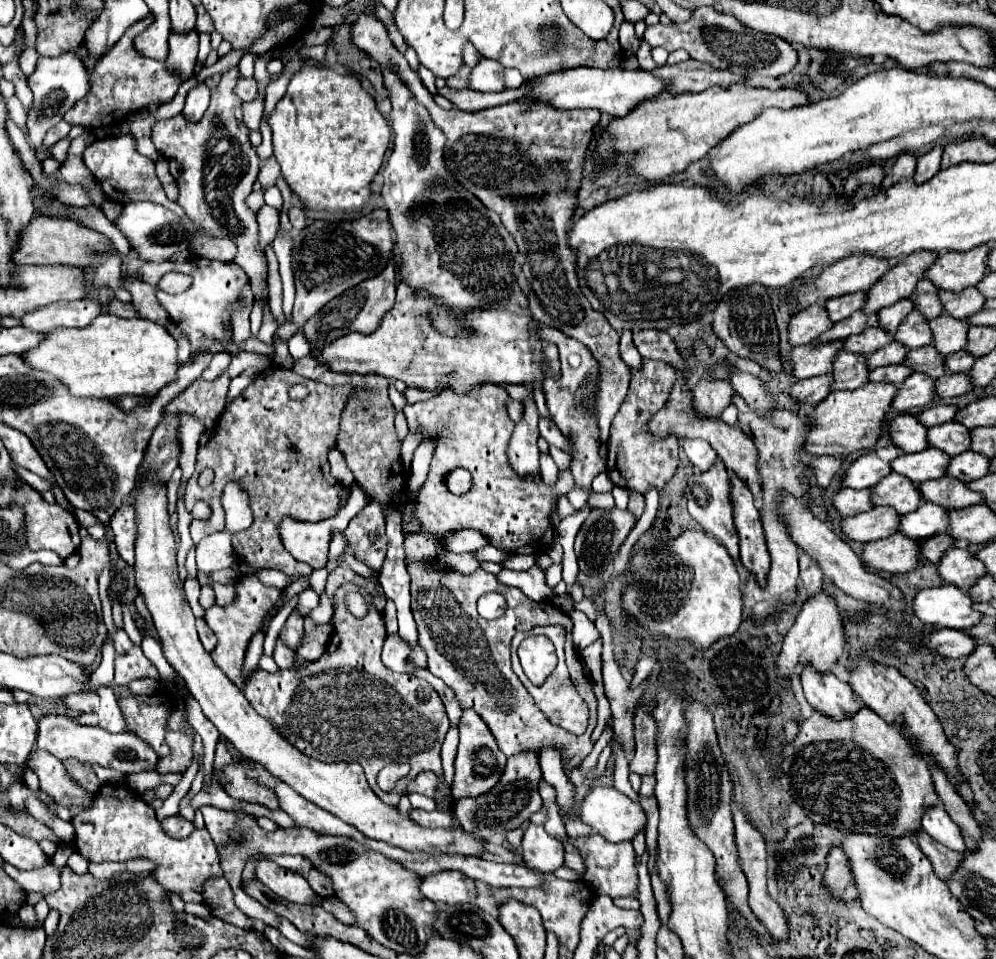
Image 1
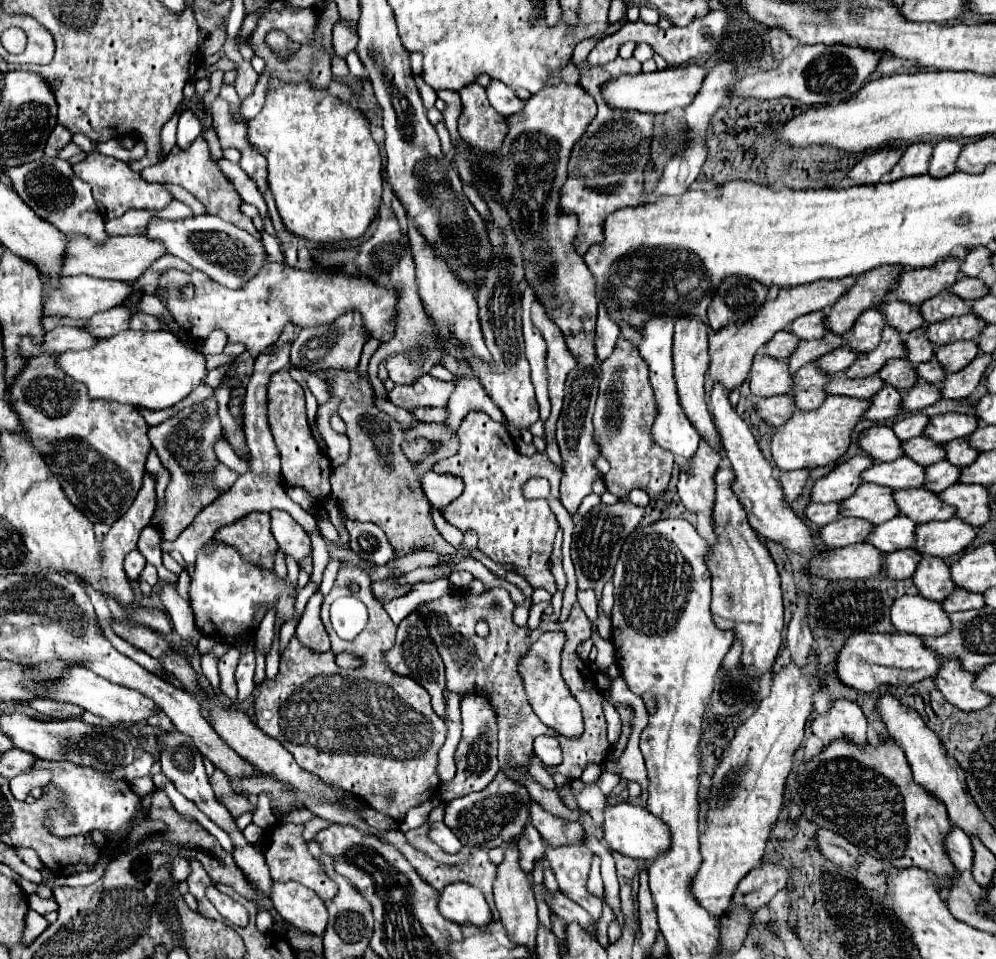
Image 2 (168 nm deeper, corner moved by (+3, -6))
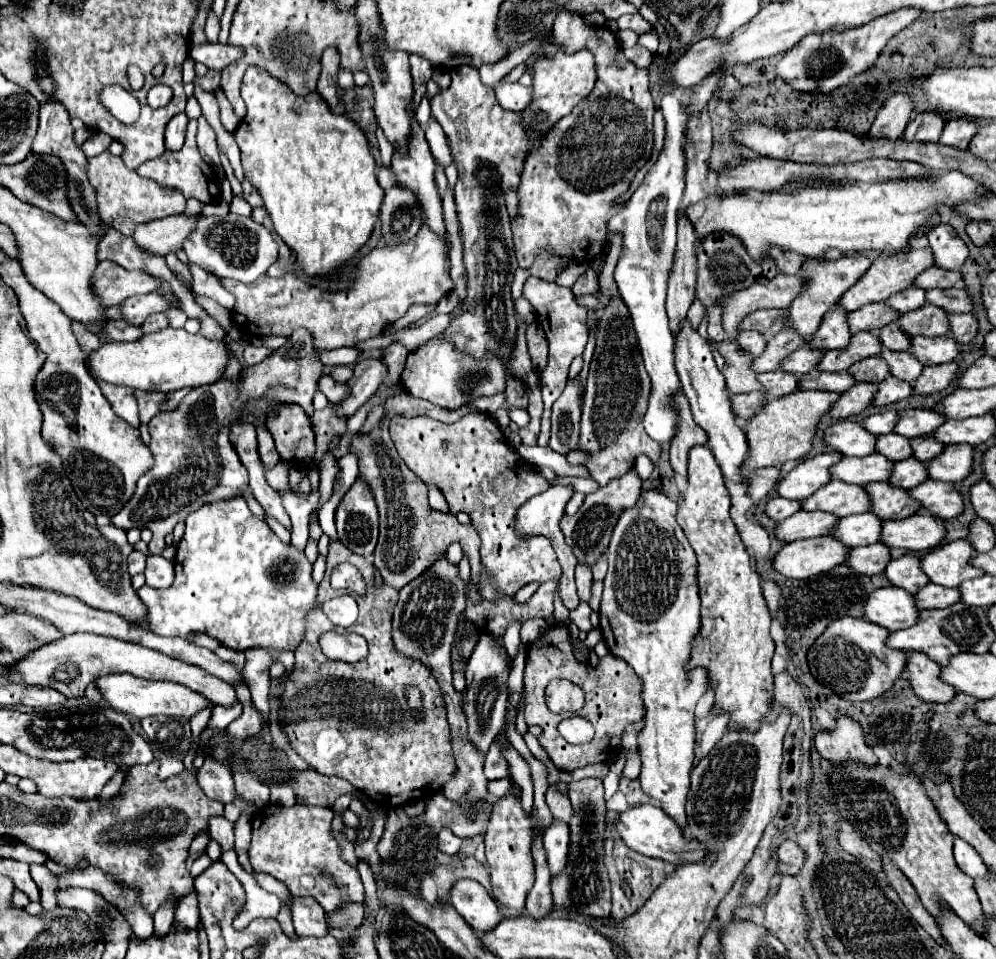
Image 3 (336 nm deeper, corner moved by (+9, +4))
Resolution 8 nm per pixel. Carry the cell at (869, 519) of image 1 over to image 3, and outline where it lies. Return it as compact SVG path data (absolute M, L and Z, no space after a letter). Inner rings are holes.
M798 511L796 515L784 519L776 527L776 537L780 541L798 541L798 539L810 539L810 537L820 537L820 535L830 535L832 525L836 525L838 517L832 517L832 513L808 513L808 511Z

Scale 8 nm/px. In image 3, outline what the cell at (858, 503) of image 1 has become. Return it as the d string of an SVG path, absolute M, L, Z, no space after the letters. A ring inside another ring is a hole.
M774 497L766 505L766 515L776 519L776 521L782 521L798 511L800 511L800 501L788 501L784 497Z

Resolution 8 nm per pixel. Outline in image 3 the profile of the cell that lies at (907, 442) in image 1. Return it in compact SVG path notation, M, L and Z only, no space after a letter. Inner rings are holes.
M840 421L828 427L824 441L844 457L866 457L876 451L876 435L866 433L858 421Z

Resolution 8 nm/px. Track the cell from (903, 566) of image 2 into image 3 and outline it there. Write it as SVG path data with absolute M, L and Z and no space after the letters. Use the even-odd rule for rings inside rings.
M882 541L876 545L856 547L848 555L848 565L854 567L858 573L864 573L864 575L884 573L888 561L890 561L890 547L882 545Z

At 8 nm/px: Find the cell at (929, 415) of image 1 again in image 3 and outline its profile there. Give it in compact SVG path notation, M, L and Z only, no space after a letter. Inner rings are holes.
M882 411L882 413L870 415L870 417L864 421L864 427L866 427L870 433L876 433L876 435L892 433L894 427L896 427L896 417L898 417L898 411Z

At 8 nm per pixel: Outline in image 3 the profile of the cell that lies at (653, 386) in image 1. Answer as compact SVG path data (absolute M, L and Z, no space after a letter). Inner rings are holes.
M622 299L608 301L596 333L596 351L588 373L580 431L580 447L590 453L586 467L590 477L602 487L608 485L608 481L628 473L638 455L646 455L654 465L660 461L660 443L652 441L642 425L648 395L650 377L642 365L630 313Z

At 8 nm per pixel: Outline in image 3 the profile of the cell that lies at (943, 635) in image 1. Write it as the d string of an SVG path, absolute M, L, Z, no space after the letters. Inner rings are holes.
M840 617L828 625L828 629L816 639L808 651L808 665L816 681L830 687L836 695L850 701L870 701L884 695L894 681L904 673L904 657L900 649L888 649L886 639L890 631L872 625L866 619ZM872 655L878 661L872 661Z

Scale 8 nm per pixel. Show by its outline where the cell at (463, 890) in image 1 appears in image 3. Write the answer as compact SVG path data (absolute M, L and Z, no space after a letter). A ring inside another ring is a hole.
M472 879L456 881L450 891L450 903L478 933L486 933L486 929L492 929L502 921L502 913L498 911L496 901L478 881Z

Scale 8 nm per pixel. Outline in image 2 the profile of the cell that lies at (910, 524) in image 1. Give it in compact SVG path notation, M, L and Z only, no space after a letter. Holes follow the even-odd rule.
M896 515L894 519L876 525L866 537L866 543L874 545L882 553L908 549L910 543L914 543L914 527L916 525L910 523L910 519L902 519L902 515Z

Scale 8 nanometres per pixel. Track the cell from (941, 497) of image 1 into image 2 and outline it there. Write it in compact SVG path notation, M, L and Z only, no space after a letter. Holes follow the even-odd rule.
M902 489L902 491L894 491L892 497L898 505L900 515L906 515L916 525L954 517L954 507L946 507L946 503L938 503L938 495L930 495L930 491Z

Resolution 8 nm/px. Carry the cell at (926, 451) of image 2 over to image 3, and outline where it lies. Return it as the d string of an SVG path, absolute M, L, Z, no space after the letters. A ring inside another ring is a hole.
M888 433L884 437L878 437L876 441L876 451L886 455L892 461L902 461L912 457L912 447L908 437L900 437L898 433Z

